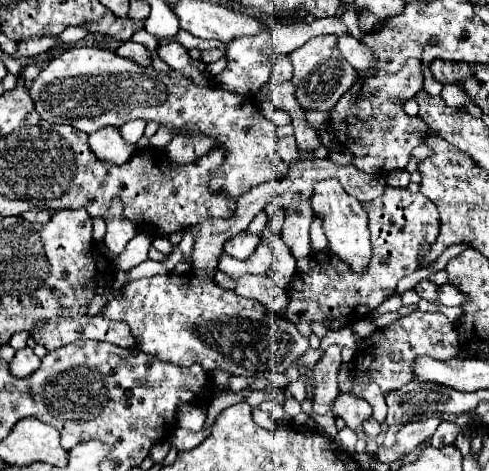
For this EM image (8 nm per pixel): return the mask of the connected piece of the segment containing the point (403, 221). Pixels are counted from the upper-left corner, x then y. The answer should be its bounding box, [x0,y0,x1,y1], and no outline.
[280,187,440,329]

